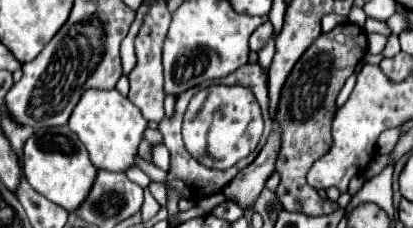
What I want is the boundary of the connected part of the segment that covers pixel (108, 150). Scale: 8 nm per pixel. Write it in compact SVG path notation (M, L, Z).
M89 88L77 102L71 118L69 128L79 136L79 140L89 150L93 164L101 170L111 172L125 172L135 162L137 146L143 140L143 130L147 122L137 106L133 106L125 96L121 96L115 88L113 90L99 90Z

